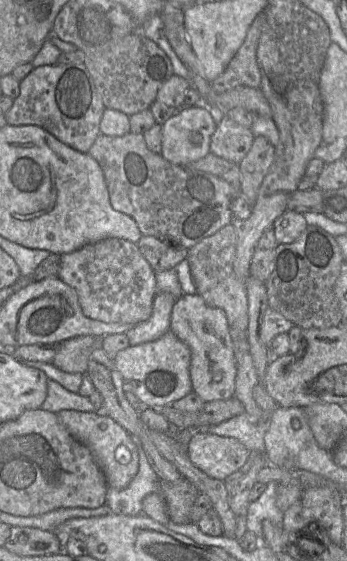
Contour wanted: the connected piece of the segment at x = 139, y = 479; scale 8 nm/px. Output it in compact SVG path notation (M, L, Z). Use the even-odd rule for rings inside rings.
M132 438L138 447L139 470L126 488L108 486L106 504L114 514L137 516L143 514L142 501L145 496L150 493L161 494L161 479L149 463L139 440Z

